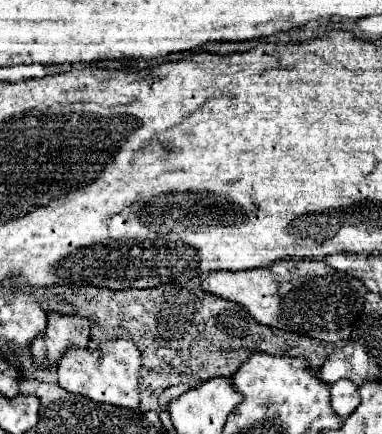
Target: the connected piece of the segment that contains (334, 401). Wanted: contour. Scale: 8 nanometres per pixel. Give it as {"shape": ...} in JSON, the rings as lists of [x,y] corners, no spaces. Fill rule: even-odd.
{"shape":[[[338,380],[330,384],[330,404],[338,416],[348,418],[356,410],[358,400],[358,388],[350,380]]]}

